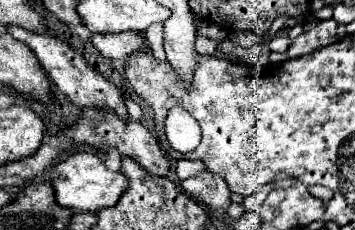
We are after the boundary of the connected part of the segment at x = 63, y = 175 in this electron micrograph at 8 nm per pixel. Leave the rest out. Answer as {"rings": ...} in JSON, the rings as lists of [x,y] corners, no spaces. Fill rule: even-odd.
{"rings":[[[78,152],[78,154],[70,154],[66,160],[54,166],[52,186],[54,186],[56,204],[70,208],[74,212],[98,212],[102,208],[114,206],[120,200],[120,196],[128,186],[128,180],[120,172],[110,172],[104,166],[102,158],[98,158],[96,154]]]}

